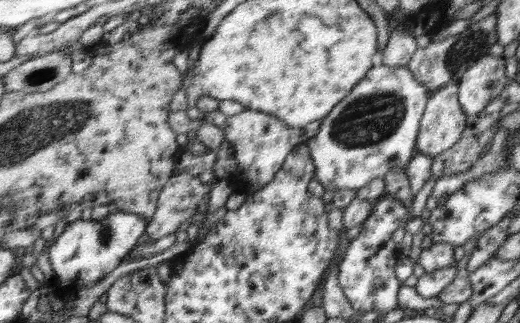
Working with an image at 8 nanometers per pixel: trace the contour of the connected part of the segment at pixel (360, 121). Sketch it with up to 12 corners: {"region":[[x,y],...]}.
{"region":[[377,64],[304,142],[325,191],[417,153],[431,93]]}

